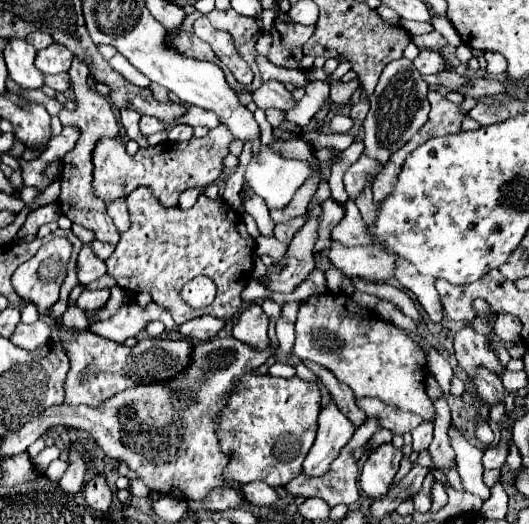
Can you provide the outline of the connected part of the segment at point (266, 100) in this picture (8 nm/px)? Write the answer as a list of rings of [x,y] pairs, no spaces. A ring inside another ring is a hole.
[[[275,80],[263,82],[261,88],[255,90],[253,102],[257,104],[257,108],[265,110],[265,108],[273,106],[273,108],[279,108],[283,112],[289,112],[295,106],[295,102],[291,100],[291,92],[287,92],[285,86],[281,82],[275,82]]]

